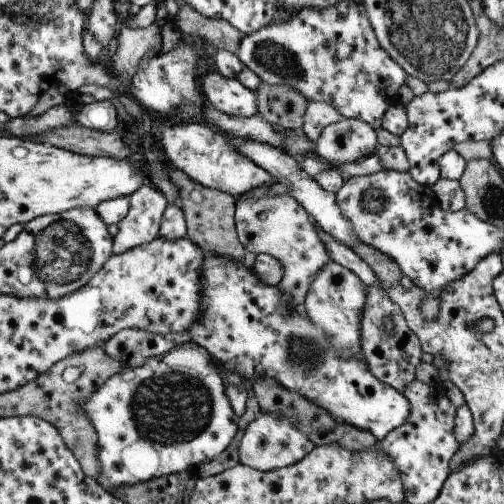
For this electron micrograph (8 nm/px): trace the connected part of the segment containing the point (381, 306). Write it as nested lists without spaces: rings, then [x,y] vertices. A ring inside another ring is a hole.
[[[380,287],[366,288],[365,312],[362,319],[362,350],[368,368],[385,383],[401,390],[415,379],[415,370],[420,364],[423,350],[417,336],[409,329],[401,308]],[[391,316],[395,322],[394,334],[389,333],[383,320]]]

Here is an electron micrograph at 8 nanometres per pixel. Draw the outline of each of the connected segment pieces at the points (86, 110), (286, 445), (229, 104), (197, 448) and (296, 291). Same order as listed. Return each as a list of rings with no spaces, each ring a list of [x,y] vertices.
[[[110,99],[83,104],[82,110],[80,106],[77,109],[79,110],[77,120],[86,128],[99,133],[109,133],[118,126],[118,112]]]
[[[264,413],[246,427],[239,446],[239,462],[259,471],[273,471],[299,463],[314,447],[286,417]]]
[[[212,68],[199,80],[206,104],[230,116],[251,117],[258,114],[256,94],[238,79],[226,78]]]
[[[192,341],[169,353],[149,358],[142,366],[123,368],[92,393],[81,407],[99,438],[97,457],[101,473],[96,480],[108,492],[181,472],[197,475],[202,465],[228,448],[239,427],[239,416],[227,397],[219,370],[210,355]]]
[[[267,195],[258,200],[244,196],[238,196],[235,204],[235,229],[239,241],[248,251],[275,256],[283,268],[283,279],[278,286],[295,305],[304,304],[309,284],[332,261],[312,218],[296,199],[288,195]]]

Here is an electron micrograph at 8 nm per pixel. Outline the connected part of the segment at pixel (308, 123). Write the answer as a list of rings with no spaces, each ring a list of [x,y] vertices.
[[[310,101],[303,116],[302,132],[316,142],[322,131],[344,117],[328,101]]]

